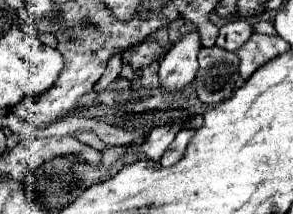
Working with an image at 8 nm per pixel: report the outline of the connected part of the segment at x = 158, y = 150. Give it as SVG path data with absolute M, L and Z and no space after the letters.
M157 126L149 132L149 136L141 142L141 150L149 160L161 160L163 152L173 142L175 134L181 130L181 126Z

